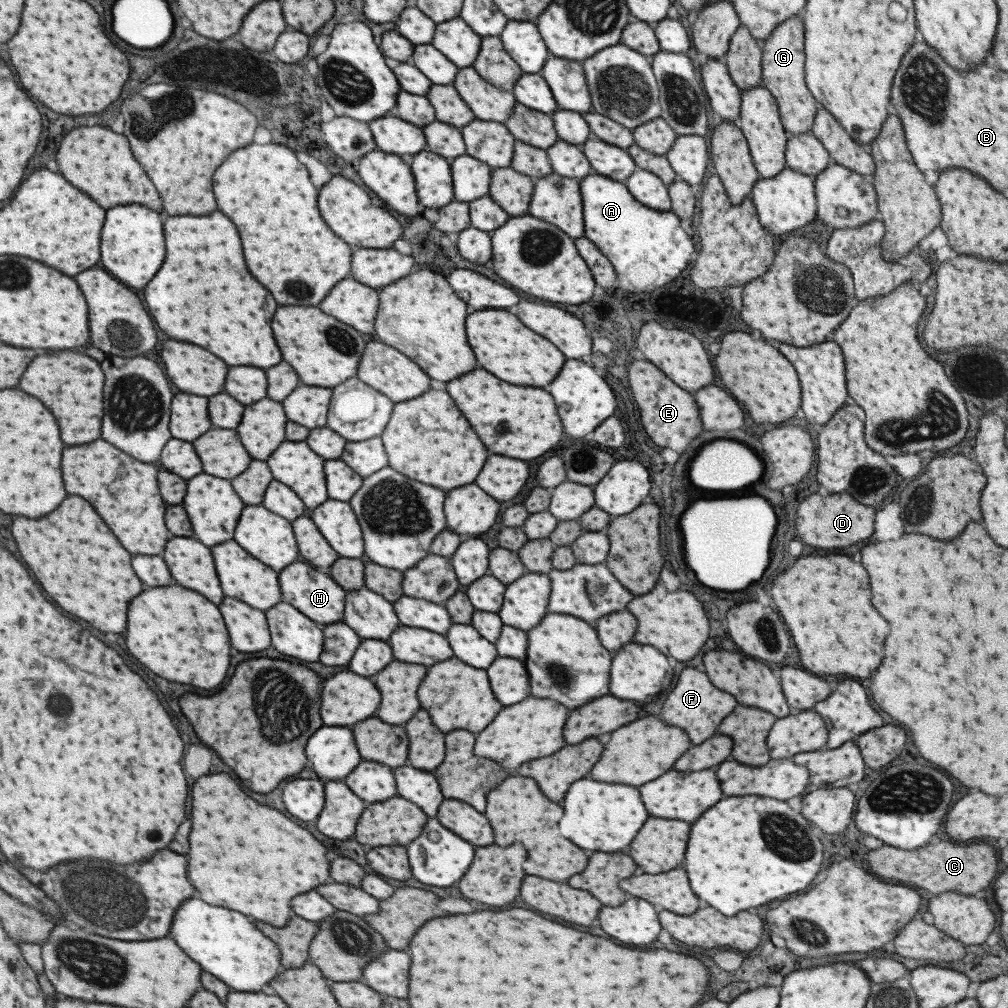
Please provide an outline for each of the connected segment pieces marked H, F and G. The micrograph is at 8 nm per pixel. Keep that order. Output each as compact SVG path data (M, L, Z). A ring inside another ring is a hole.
M293 562L293 564L285 566L279 572L279 588L281 588L283 600L287 604L295 606L309 620L317 622L317 624L331 624L331 622L341 621L345 592L329 576L317 572L315 568L303 564L303 562Z
M685 668L675 686L671 688L671 692L667 694L665 702L663 702L663 710L661 710L661 720L667 722L669 726L679 726L693 744L701 744L703 740L707 740L717 724L735 708L736 700L733 700L731 694L721 692L717 688L711 686L711 682L707 680L707 676L703 672L697 672L693 668Z
M794 15L780 22L771 34L760 43L761 85L776 100L778 117L783 131L793 134L810 133L814 121L817 102L811 96L804 82L804 28L802 20Z

